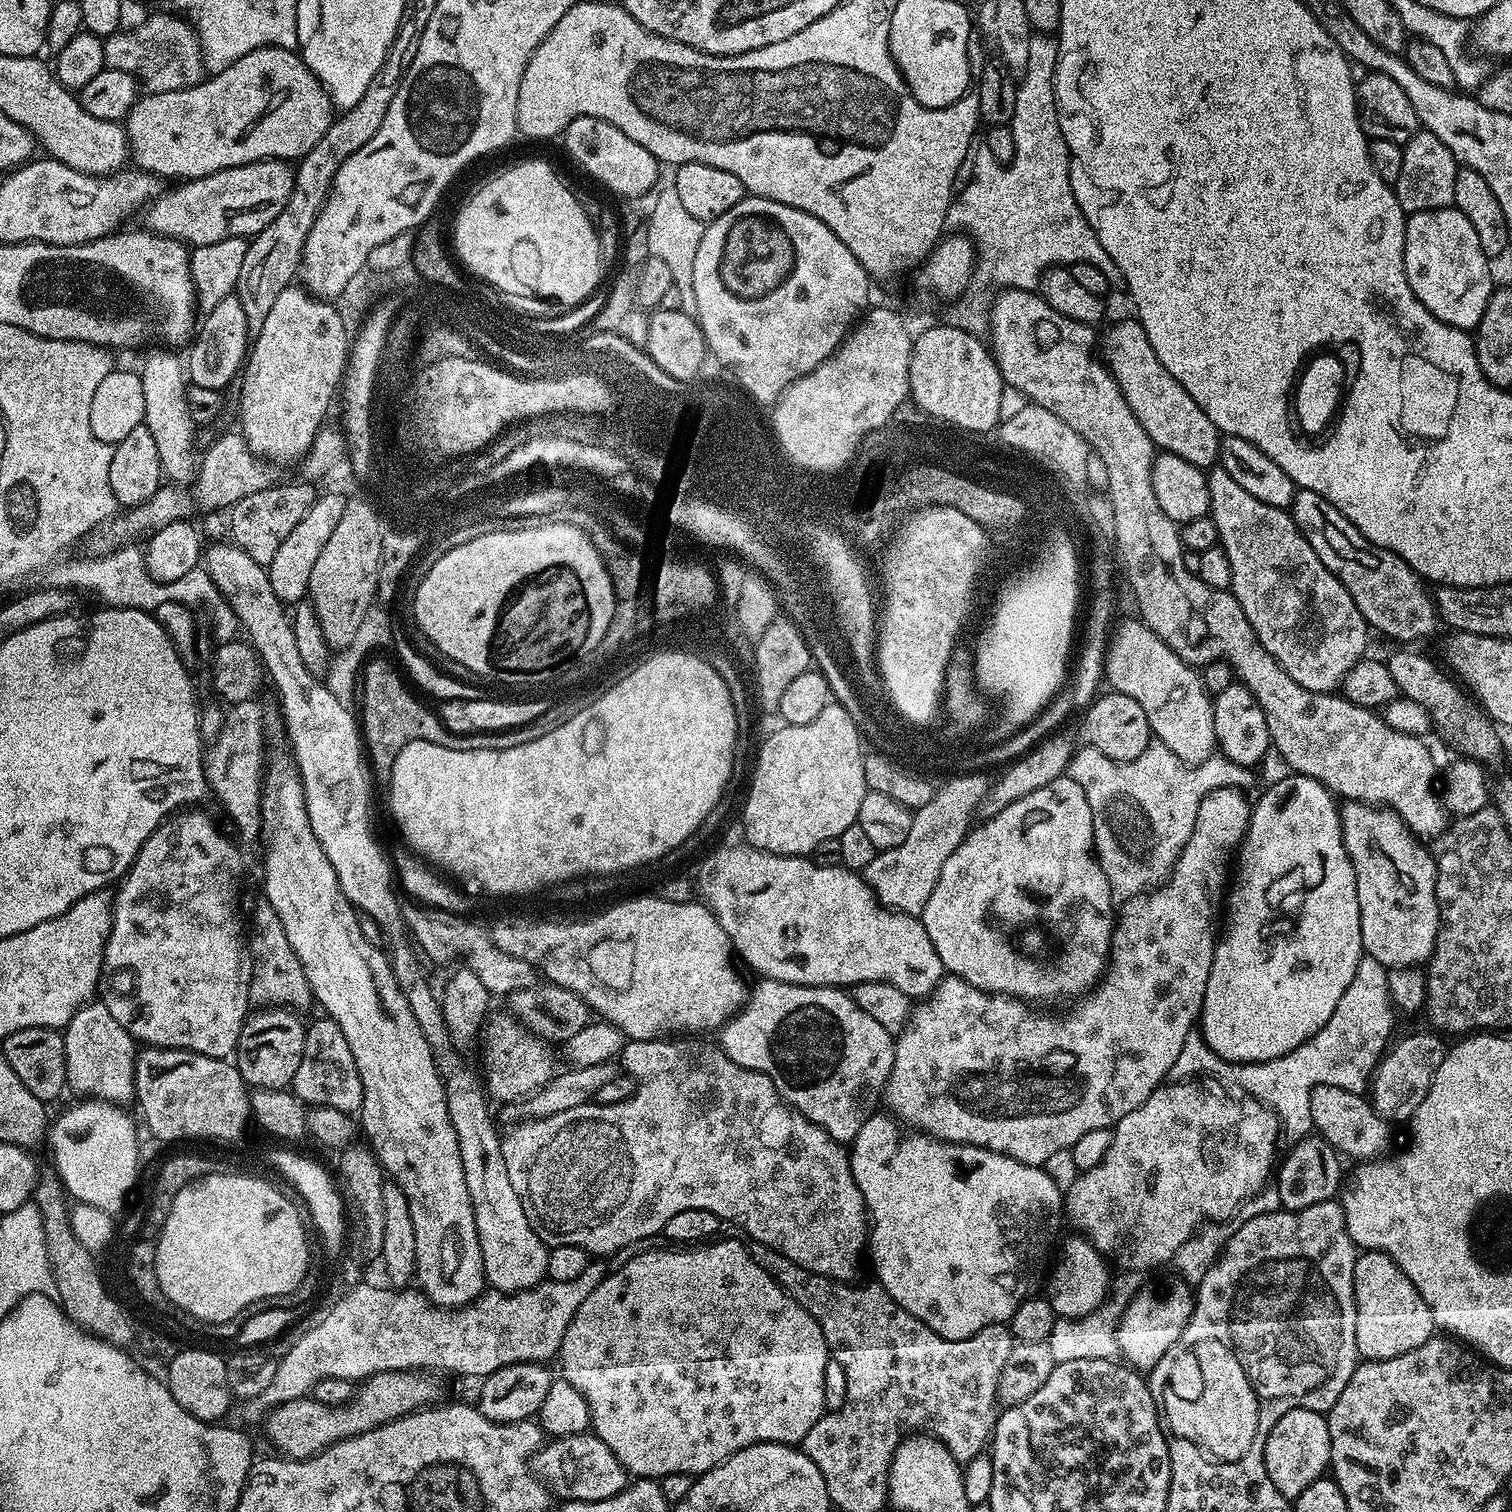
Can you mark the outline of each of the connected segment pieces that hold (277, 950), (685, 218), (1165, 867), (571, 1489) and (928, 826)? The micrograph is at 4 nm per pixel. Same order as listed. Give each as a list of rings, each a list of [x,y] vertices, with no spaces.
[[[257,899],[256,909],[250,920],[250,955],[252,958],[252,981],[248,991],[249,1001],[260,1003],[260,1006],[279,1006],[284,1010],[301,1010],[313,1007],[312,987],[306,978],[306,970],[302,962],[298,962],[298,954],[294,954],[294,946],[290,946],[290,938],[286,938],[286,930],[282,930],[282,922],[266,899]]]
[[[668,184],[664,187],[655,198],[654,204],[644,226],[647,230],[649,255],[659,256],[669,267],[672,282],[678,286],[681,293],[680,311],[690,317],[695,317],[698,302],[695,301],[694,293],[694,263],[705,225],[703,221],[694,218],[692,214],[687,212],[687,209],[684,209],[674,184]]]
[[[1152,742],[1140,757],[1124,763],[1111,760],[1092,747],[1077,747],[1072,753],[1067,775],[1078,782],[1078,786],[1082,786],[1082,794],[1086,794],[1086,802],[1090,802],[1094,822],[1094,851],[1106,874],[1106,882],[1110,882],[1112,895],[1119,899],[1121,896],[1121,901],[1127,902],[1133,896],[1143,896],[1159,888],[1171,876],[1194,830],[1198,806],[1202,806],[1208,794],[1216,788],[1243,789],[1250,772],[1247,768],[1232,764],[1220,754],[1213,754],[1201,764],[1189,766],[1179,760],[1165,744]]]
[[[588,1432],[549,1439],[543,1448],[534,1453],[530,1467],[537,1480],[552,1493],[553,1497],[564,1502],[598,1502],[614,1498],[614,1494],[621,1492],[630,1483],[630,1474],[624,1469],[622,1462],[614,1458],[614,1450],[610,1450],[606,1442]]]
[[[956,774],[953,780],[948,780],[945,782],[941,788],[937,787],[932,793],[932,800],[926,806],[915,809],[914,815],[912,817],[912,825],[910,826],[910,834],[906,834],[906,842],[902,842],[897,846],[897,848],[885,848],[883,850],[877,851],[876,856],[870,862],[868,868],[863,869],[862,875],[869,888],[872,889],[872,895],[880,901],[881,905],[885,908],[891,908],[898,912],[904,912],[907,916],[919,917],[923,913],[926,902],[930,898],[930,894],[934,894],[934,886],[938,886],[938,878],[942,874],[942,866],[946,866],[946,858],[950,858],[950,854],[954,854],[954,850],[958,850],[958,846],[964,841],[964,837],[968,835],[970,829],[973,827],[974,819],[972,820],[972,815],[975,817],[977,815],[982,798],[990,787],[989,777],[984,777],[984,774]]]

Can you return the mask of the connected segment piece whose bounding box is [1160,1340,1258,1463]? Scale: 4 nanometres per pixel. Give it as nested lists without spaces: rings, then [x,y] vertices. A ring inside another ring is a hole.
[[[1216,1341],[1216,1380],[1208,1380],[1208,1376],[1200,1376],[1200,1391],[1197,1398],[1190,1402],[1178,1400],[1169,1384],[1163,1383],[1165,1397],[1160,1401],[1162,1416],[1170,1416],[1165,1422],[1172,1422],[1173,1430],[1188,1436],[1190,1442],[1211,1459],[1228,1463],[1242,1458],[1254,1438],[1258,1422],[1257,1395],[1250,1386],[1249,1379],[1242,1366],[1225,1345]]]

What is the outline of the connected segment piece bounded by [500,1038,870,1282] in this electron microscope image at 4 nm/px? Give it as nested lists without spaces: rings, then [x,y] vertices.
[[[629,1039],[623,1045],[622,1059],[624,1058],[623,1071],[638,1081],[633,1096],[613,1104],[589,1102],[574,1106],[562,1114],[520,1122],[524,1124],[503,1133],[500,1145],[502,1158],[506,1158],[506,1174],[510,1174],[510,1182],[522,1202],[522,1210],[526,1210],[526,1218],[530,1218],[530,1226],[534,1226],[538,1238],[542,1238],[542,1242],[551,1247],[578,1246],[585,1248],[593,1257],[608,1258],[604,1256],[620,1252],[639,1240],[659,1237],[666,1222],[670,1222],[670,1218],[674,1218],[674,1214],[682,1210],[710,1210],[710,1214],[714,1214],[720,1221],[728,1223],[729,1220],[730,1223],[737,1224],[752,1242],[781,1252],[786,1258],[790,1258],[790,1262],[814,1274],[828,1276],[831,1280],[855,1281],[860,1272],[860,1255],[863,1252],[865,1255],[870,1240],[870,1221],[862,1194],[854,1182],[849,1149],[841,1141],[830,1138],[826,1130],[810,1122],[801,1112],[784,1103],[776,1092],[774,1082],[766,1074],[738,1066],[738,1062],[731,1060],[723,1048],[715,1043],[703,1044],[700,1040],[703,1039]]]

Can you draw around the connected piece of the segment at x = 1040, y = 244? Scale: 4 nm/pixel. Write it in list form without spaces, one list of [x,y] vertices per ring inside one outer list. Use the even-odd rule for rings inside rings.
[[[1048,34],[1033,35],[1030,42],[1030,62],[1026,62],[1026,70],[1023,76],[1019,77],[1018,87],[1016,90],[1016,101],[1014,102],[1014,114],[1012,115],[1011,130],[1014,134],[1014,158],[1011,164],[1005,166],[997,162],[993,156],[982,154],[984,142],[981,137],[971,140],[970,147],[966,150],[963,162],[958,166],[958,173],[955,174],[953,191],[955,196],[952,205],[948,207],[947,227],[952,230],[959,230],[961,233],[967,234],[972,243],[976,245],[978,253],[978,276],[984,280],[989,280],[992,284],[1000,284],[1001,289],[1017,288],[1018,290],[1026,290],[1027,292],[1039,289],[1040,278],[1050,268],[1057,266],[1071,266],[1073,264],[1089,264],[1090,266],[1098,266],[1098,270],[1102,270],[1102,274],[1106,274],[1109,285],[1113,289],[1118,290],[1124,288],[1124,276],[1118,270],[1118,266],[1114,262],[1114,258],[1110,258],[1110,254],[1106,254],[1106,250],[1102,250],[1102,242],[1098,242],[1096,231],[1090,226],[1090,222],[1086,222],[1086,218],[1082,214],[1082,210],[1078,206],[1078,202],[1074,198],[1074,190],[1070,186],[1070,170],[1068,169],[1068,147],[1062,138],[1062,130],[1058,126],[1058,110],[1056,109],[1056,49],[1057,41]]]

